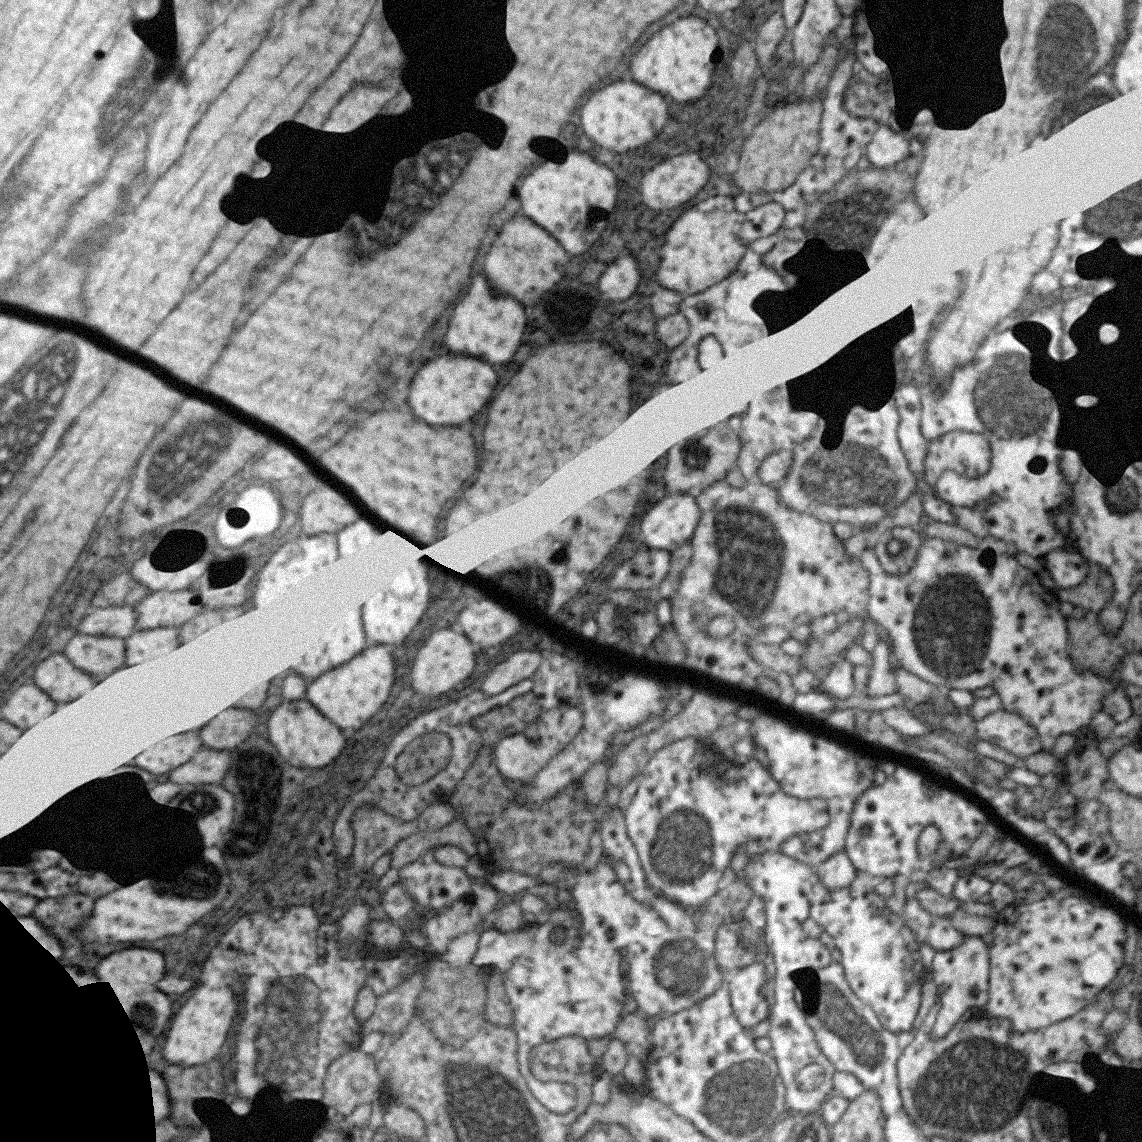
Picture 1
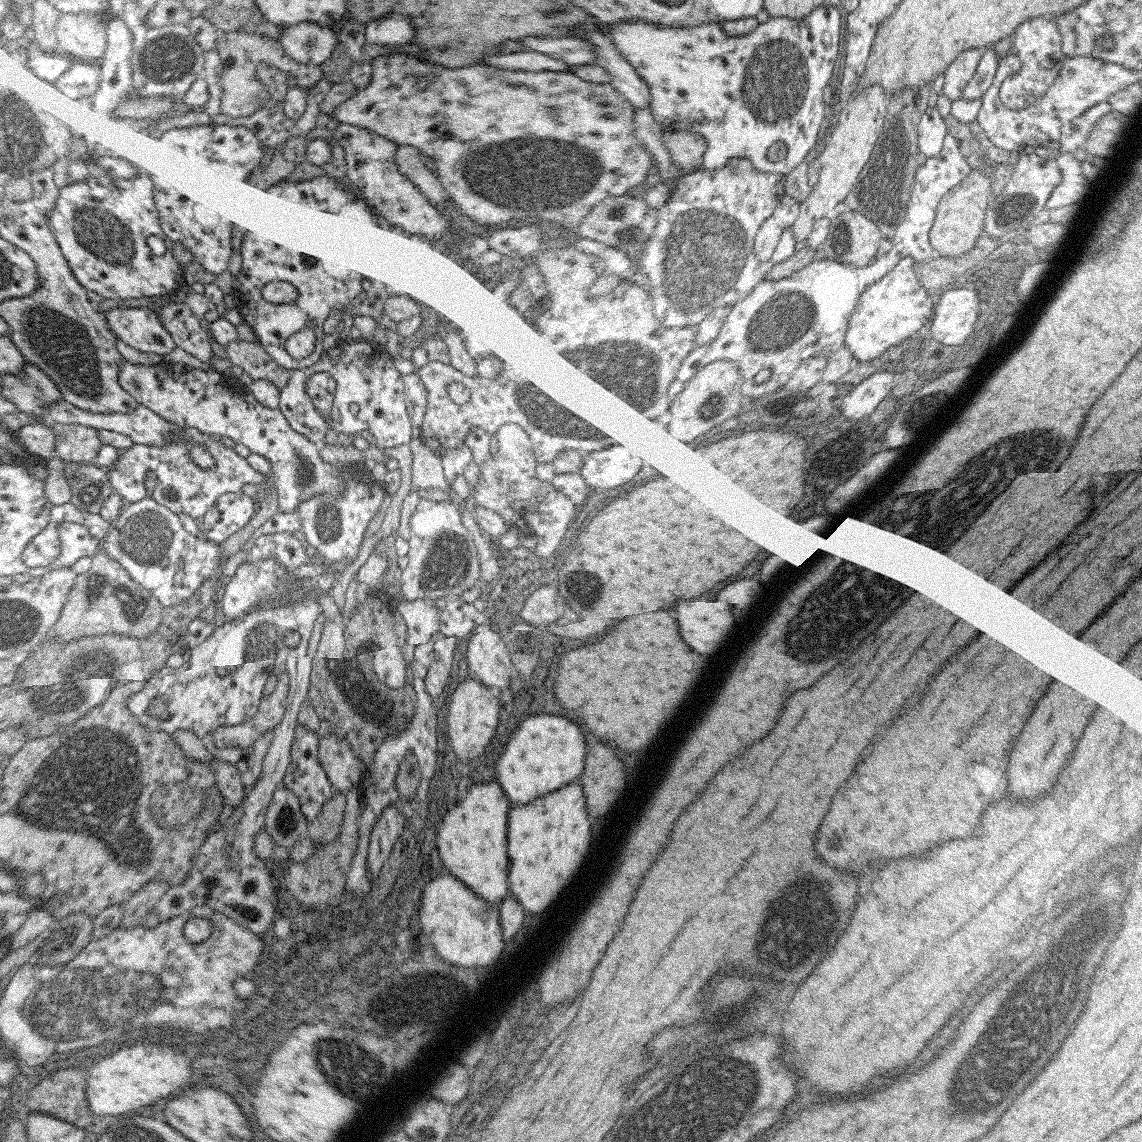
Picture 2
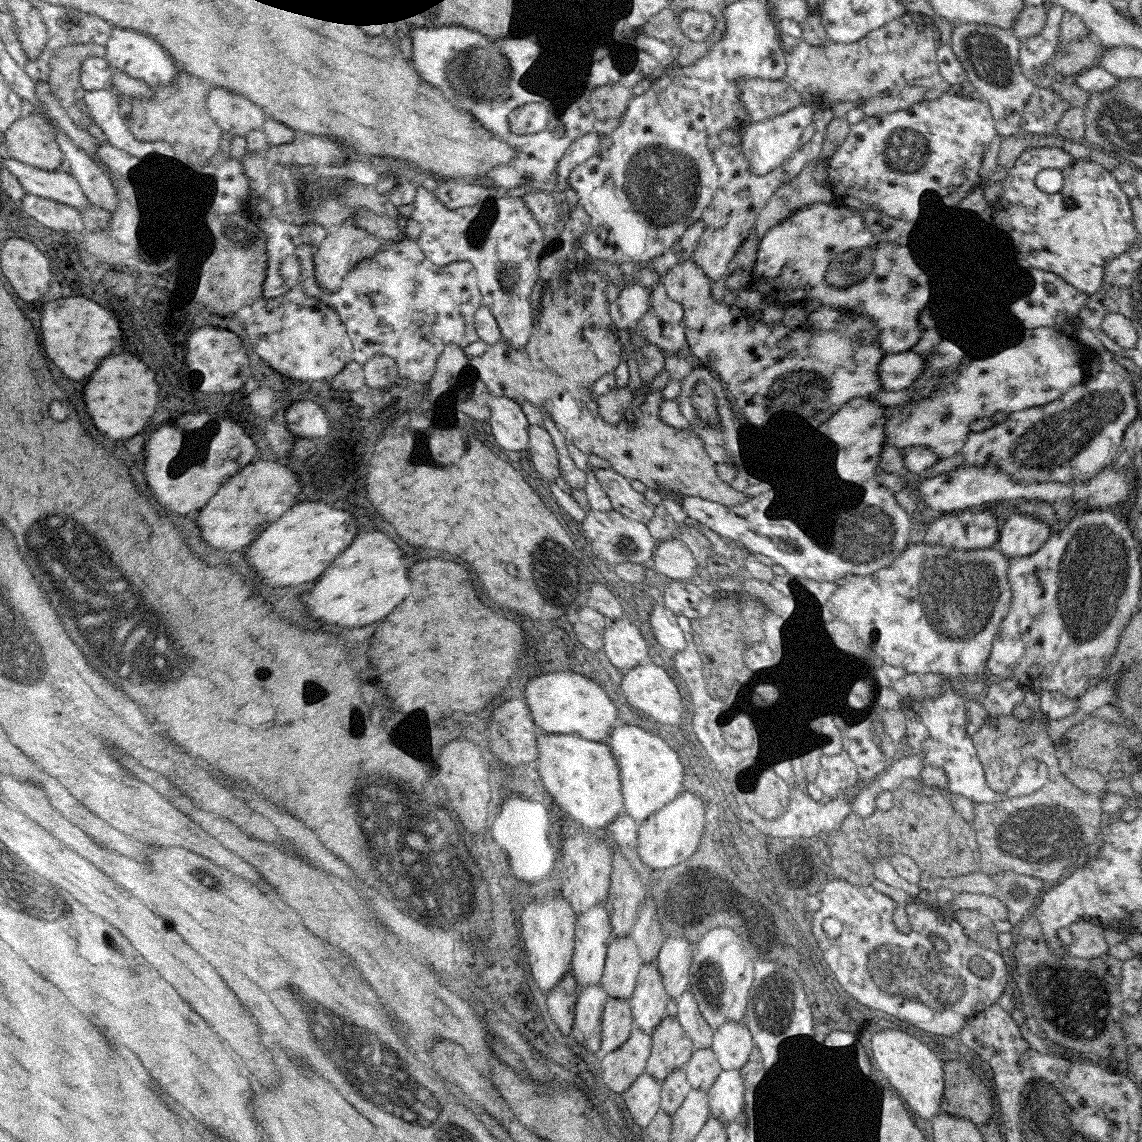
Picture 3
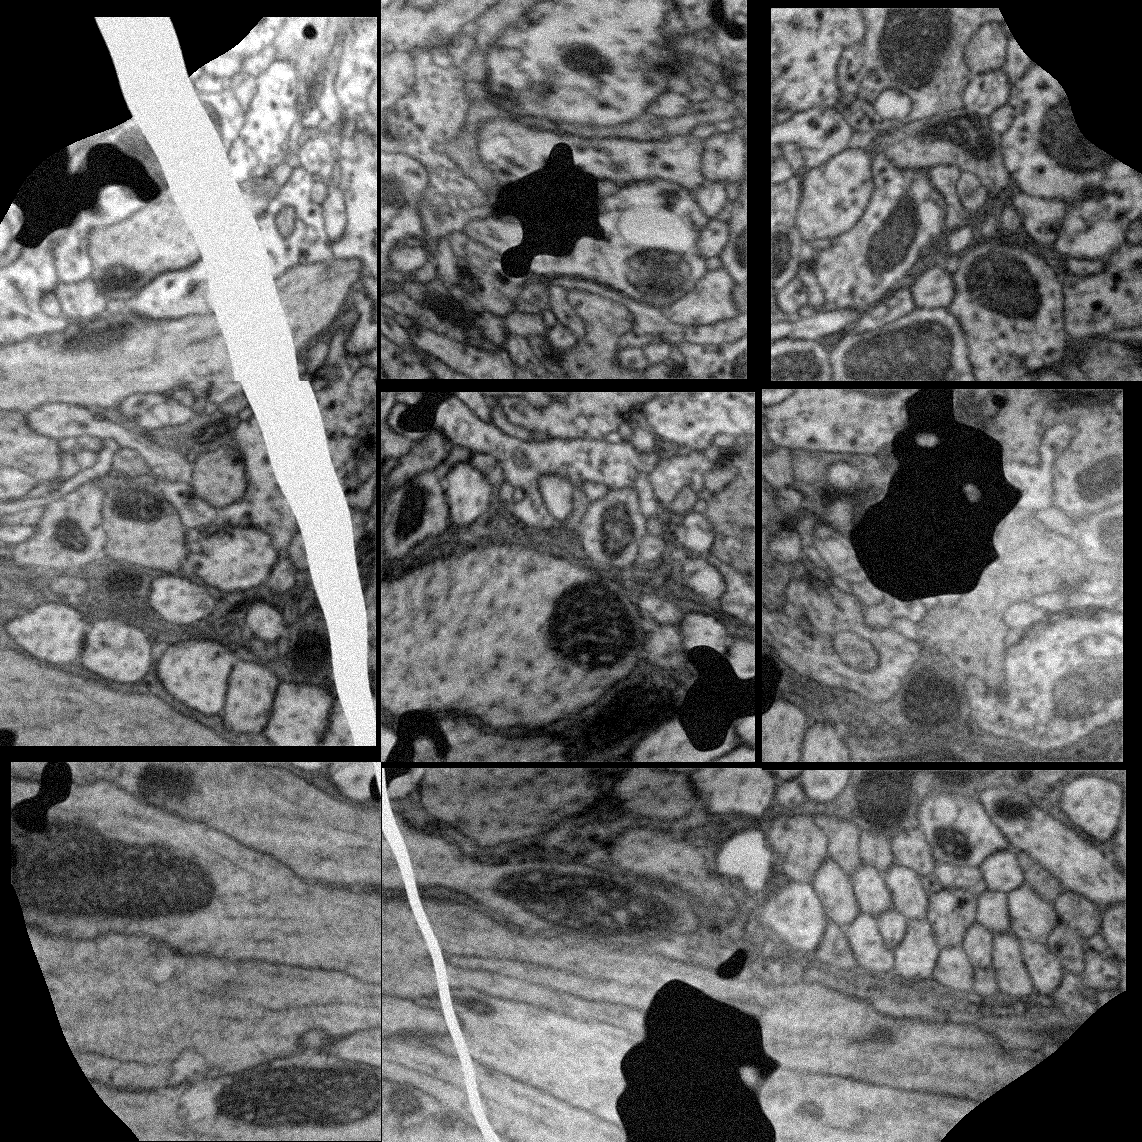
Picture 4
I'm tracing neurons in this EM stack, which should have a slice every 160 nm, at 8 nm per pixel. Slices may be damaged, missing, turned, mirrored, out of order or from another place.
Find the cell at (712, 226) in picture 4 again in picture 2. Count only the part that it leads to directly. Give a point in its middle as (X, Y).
(266, 393)

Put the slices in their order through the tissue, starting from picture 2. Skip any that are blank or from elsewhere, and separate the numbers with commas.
2, 1, 3, 4

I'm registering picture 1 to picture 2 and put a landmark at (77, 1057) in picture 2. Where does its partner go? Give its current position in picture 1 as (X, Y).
(238, 1057)

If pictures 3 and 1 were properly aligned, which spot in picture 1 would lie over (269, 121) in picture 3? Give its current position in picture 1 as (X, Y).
(908, 161)

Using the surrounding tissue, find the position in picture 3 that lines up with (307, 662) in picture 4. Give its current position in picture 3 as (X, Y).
(331, 487)

